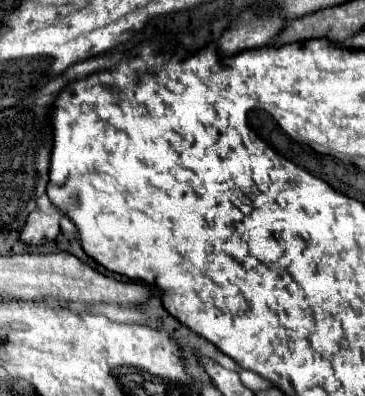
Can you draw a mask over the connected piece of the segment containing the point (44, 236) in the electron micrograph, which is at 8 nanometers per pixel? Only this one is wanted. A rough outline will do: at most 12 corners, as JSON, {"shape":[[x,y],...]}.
{"shape":[[34,210],[28,216],[20,240],[32,246],[54,240],[64,214]]}

